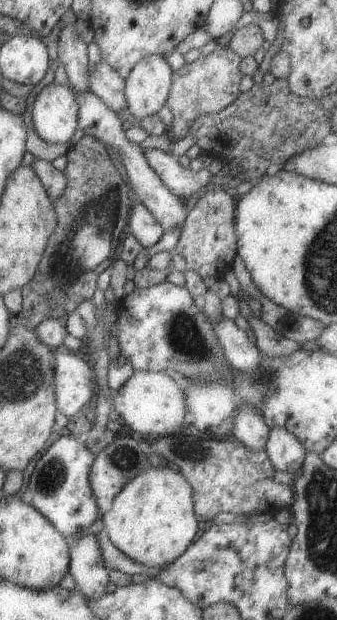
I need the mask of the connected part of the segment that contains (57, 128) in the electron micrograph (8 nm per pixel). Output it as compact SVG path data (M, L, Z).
M50 82L35 96L30 108L34 130L46 143L64 144L70 141L74 130L77 130L78 106L75 102L74 92L71 88Z

